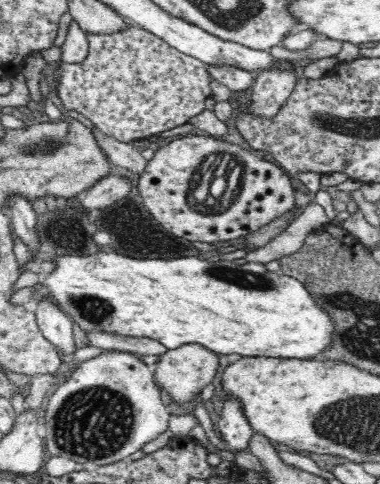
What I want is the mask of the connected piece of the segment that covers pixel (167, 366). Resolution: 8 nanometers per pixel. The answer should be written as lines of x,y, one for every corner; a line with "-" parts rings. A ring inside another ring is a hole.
187,343
177,349
169,349
157,362
154,380
161,386
175,402
181,404
193,400
202,389
213,381
215,373
219,371
219,355
199,343

